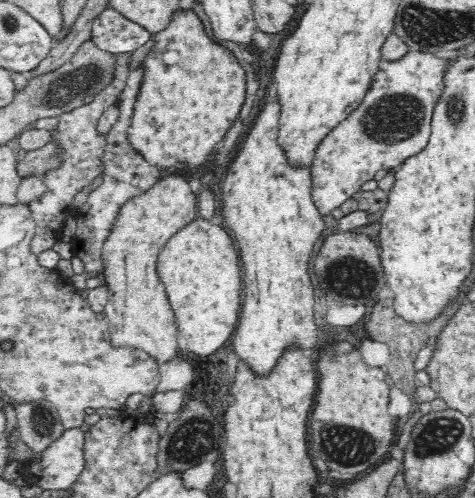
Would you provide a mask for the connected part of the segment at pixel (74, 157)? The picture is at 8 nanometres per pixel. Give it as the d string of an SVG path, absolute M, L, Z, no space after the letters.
M132 51L116 55L116 60L115 78L112 83L108 84L100 94L96 94L92 102L58 116L58 128L52 134L56 135L62 141L62 145L66 147L66 160L60 166L60 170L46 172L43 175L43 181L48 187L48 192L40 200L34 200L29 204L37 226L36 235L32 240L30 249L38 255L50 250L55 241L60 239L60 223L64 219L64 215L68 214L68 206L78 196L78 192L86 191L88 184L92 184L95 178L102 174L105 136L97 134L96 125L103 112L119 102L121 92L124 91L131 74Z

